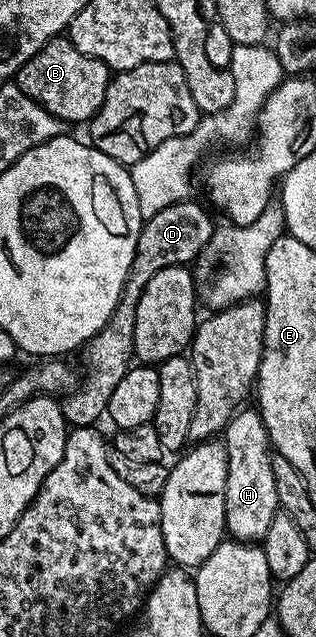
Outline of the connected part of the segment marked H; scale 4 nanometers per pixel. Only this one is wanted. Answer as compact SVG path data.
M242 407L224 429L226 447L226 519L224 527L229 538L249 543L263 542L274 515L281 512L278 490L274 483L272 459L274 450L268 440L266 423L259 408Z

